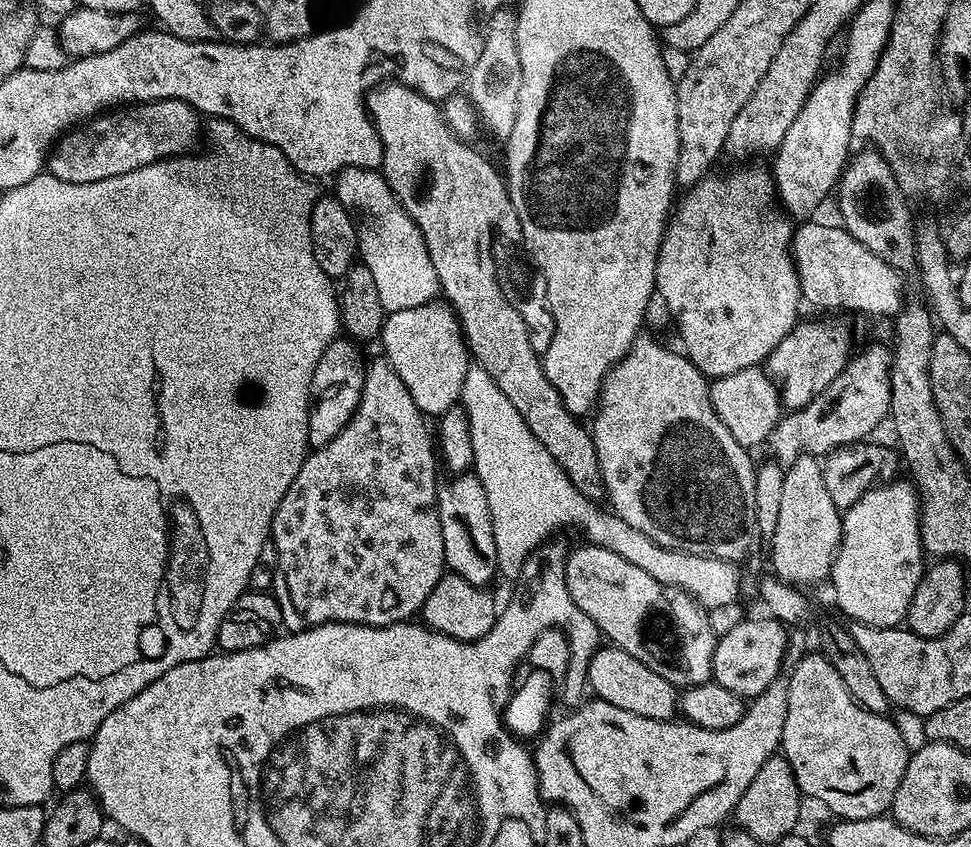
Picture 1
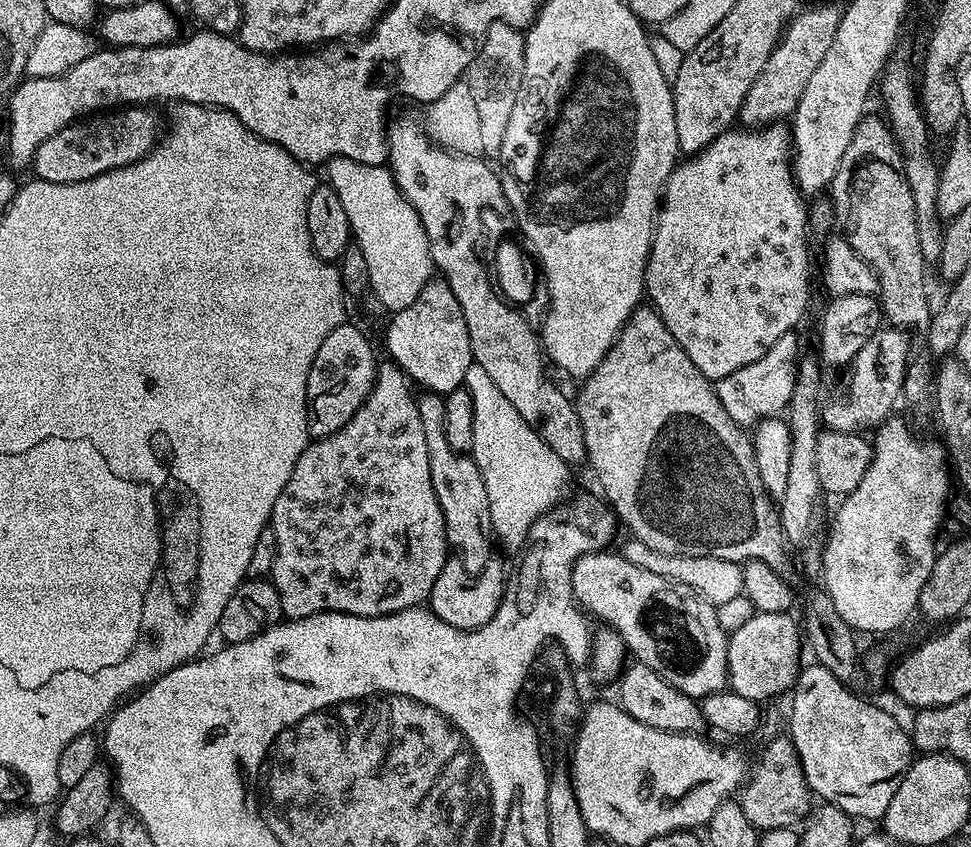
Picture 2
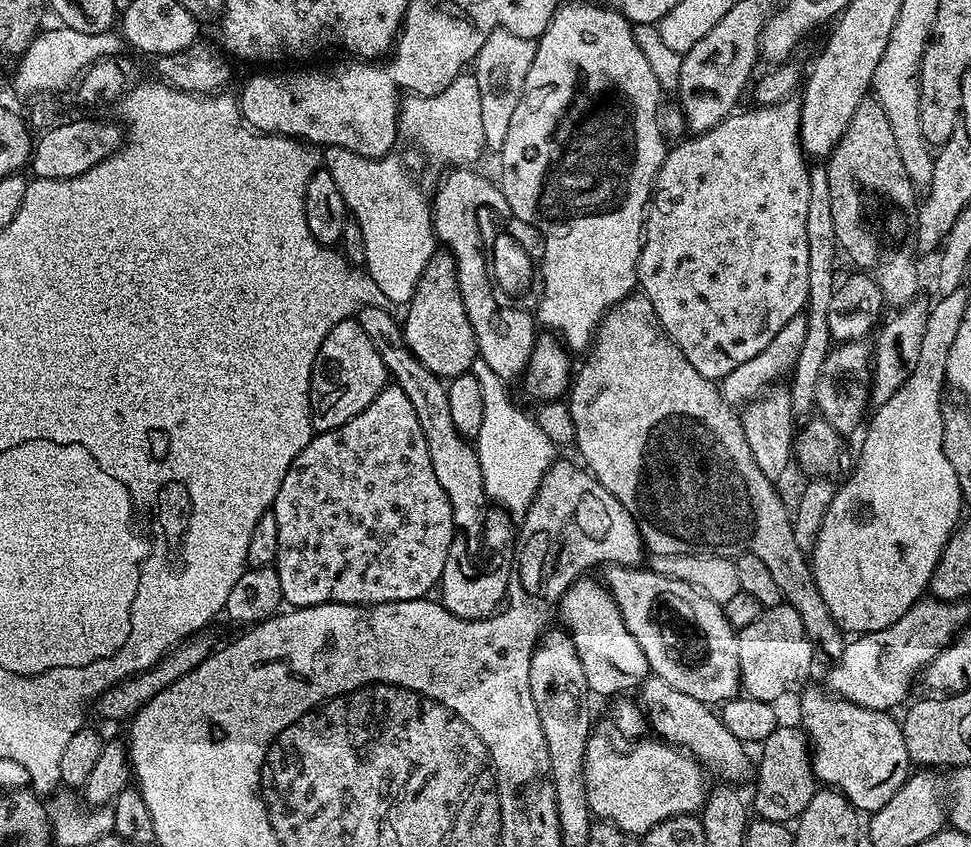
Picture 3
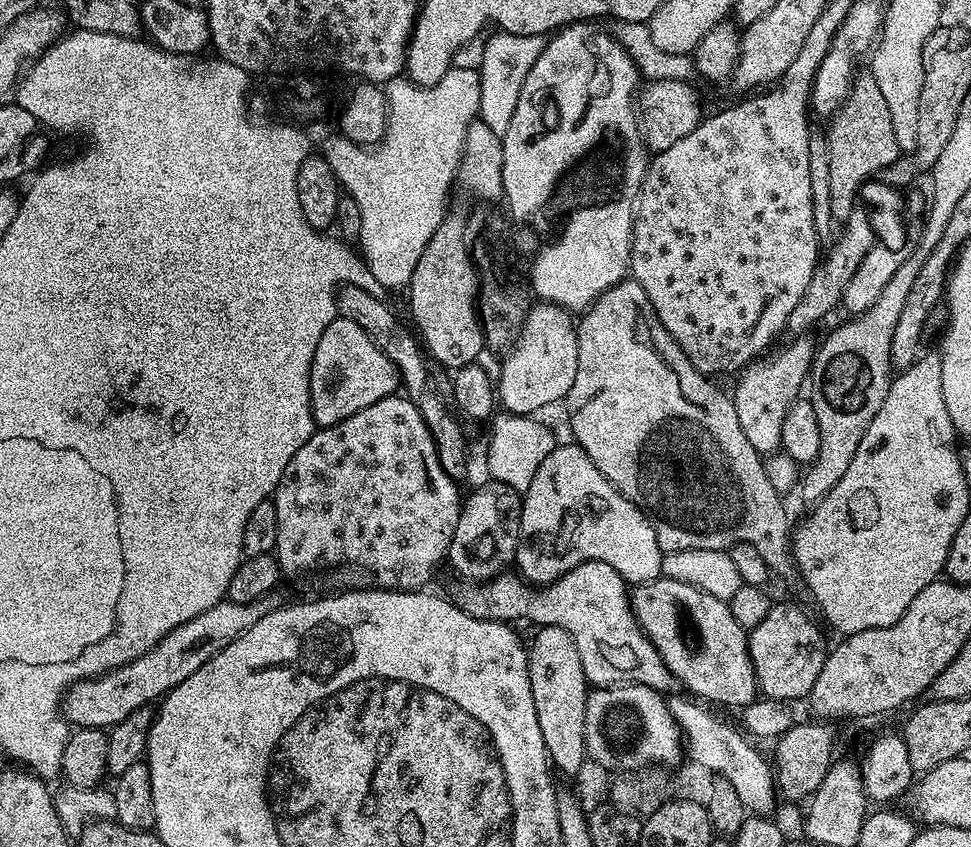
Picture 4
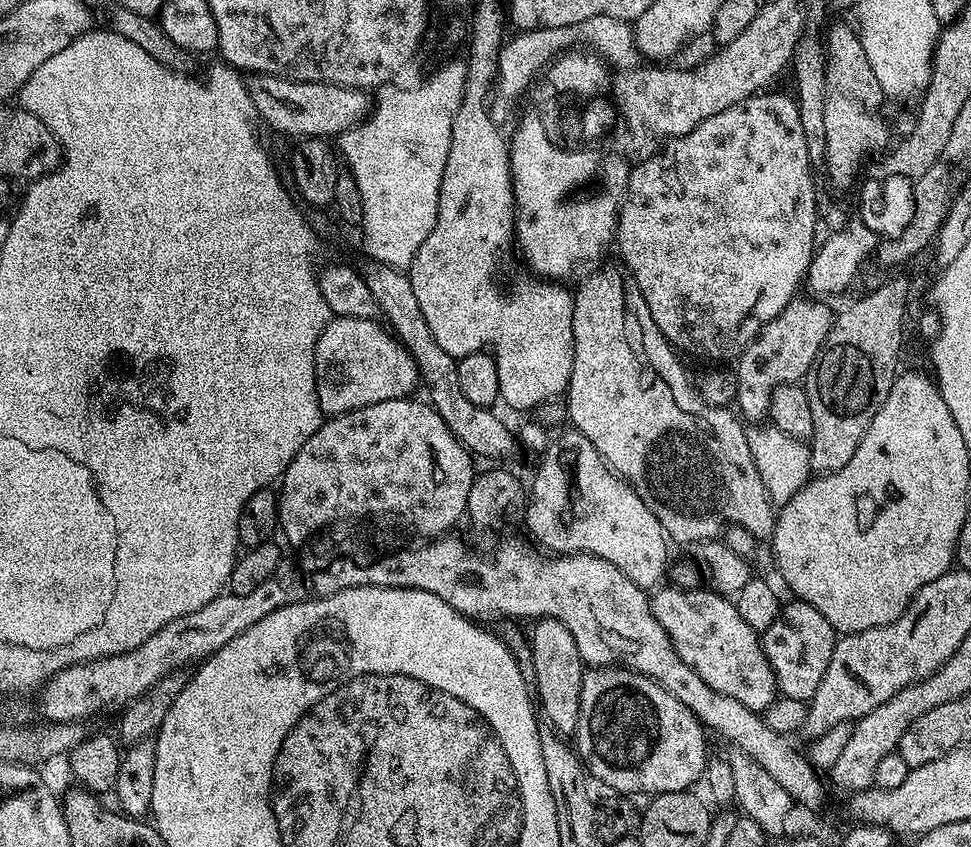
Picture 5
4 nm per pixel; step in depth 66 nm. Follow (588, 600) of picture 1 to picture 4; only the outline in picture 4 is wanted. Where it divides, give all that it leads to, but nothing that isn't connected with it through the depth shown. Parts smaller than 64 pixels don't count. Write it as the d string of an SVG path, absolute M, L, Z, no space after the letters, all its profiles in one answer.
M661 578L643 583L631 593L633 613L642 631L657 648L665 666L673 672L679 683L684 688L688 687L687 691L693 697L712 706L721 704L724 708L743 710L747 704L755 702L758 699L758 689L756 671L748 649L748 632L738 626L734 614L730 614L728 601L714 598L714 594L706 594L686 582L677 580Z

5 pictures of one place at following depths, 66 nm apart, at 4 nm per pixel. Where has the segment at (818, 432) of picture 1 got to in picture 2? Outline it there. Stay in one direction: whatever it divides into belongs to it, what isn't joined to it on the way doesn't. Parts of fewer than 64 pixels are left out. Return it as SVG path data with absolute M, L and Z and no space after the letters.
M891 326L881 327L873 336L866 338L866 346L858 350L852 359L848 372L848 389L823 401L819 417L823 427L830 432L854 432L857 434L875 430L893 415L892 407L901 399L900 390L904 372L908 368L907 331Z

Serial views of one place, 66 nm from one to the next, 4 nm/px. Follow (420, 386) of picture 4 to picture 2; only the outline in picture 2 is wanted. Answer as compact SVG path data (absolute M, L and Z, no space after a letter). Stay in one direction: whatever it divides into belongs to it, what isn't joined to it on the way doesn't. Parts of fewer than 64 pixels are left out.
M424 392L416 400L418 418L422 418L422 434L426 434L426 458L430 458L430 478L434 482L434 494L440 503L442 518L446 526L446 538L449 549L461 560L471 576L477 576L494 558L494 533L490 522L490 498L486 498L486 482L482 482L482 470L478 470L471 455L456 452L446 442L446 410L444 396L434 392Z

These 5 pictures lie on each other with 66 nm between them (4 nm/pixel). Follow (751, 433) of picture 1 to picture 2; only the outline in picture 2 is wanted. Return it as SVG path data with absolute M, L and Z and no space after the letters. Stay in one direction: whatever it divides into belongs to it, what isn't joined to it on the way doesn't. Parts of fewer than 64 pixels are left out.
M795 331L782 334L758 361L734 370L733 374L715 381L714 387L731 420L743 428L750 428L764 419L779 415L789 404L796 385L796 370L800 346Z

